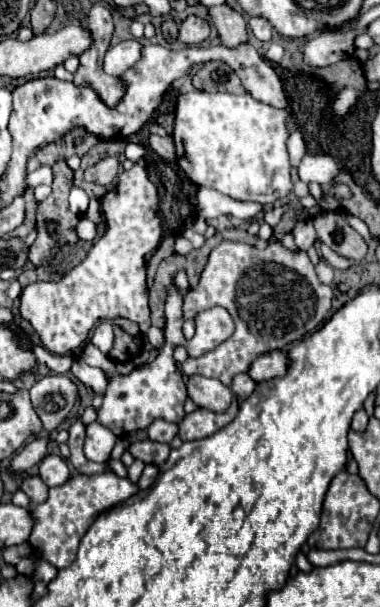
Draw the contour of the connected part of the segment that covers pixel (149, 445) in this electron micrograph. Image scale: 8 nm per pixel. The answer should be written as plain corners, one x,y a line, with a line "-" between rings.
137,441
137,443
129,445
129,453
135,459
141,459
143,463
161,465
169,457
169,445
155,443
155,441

